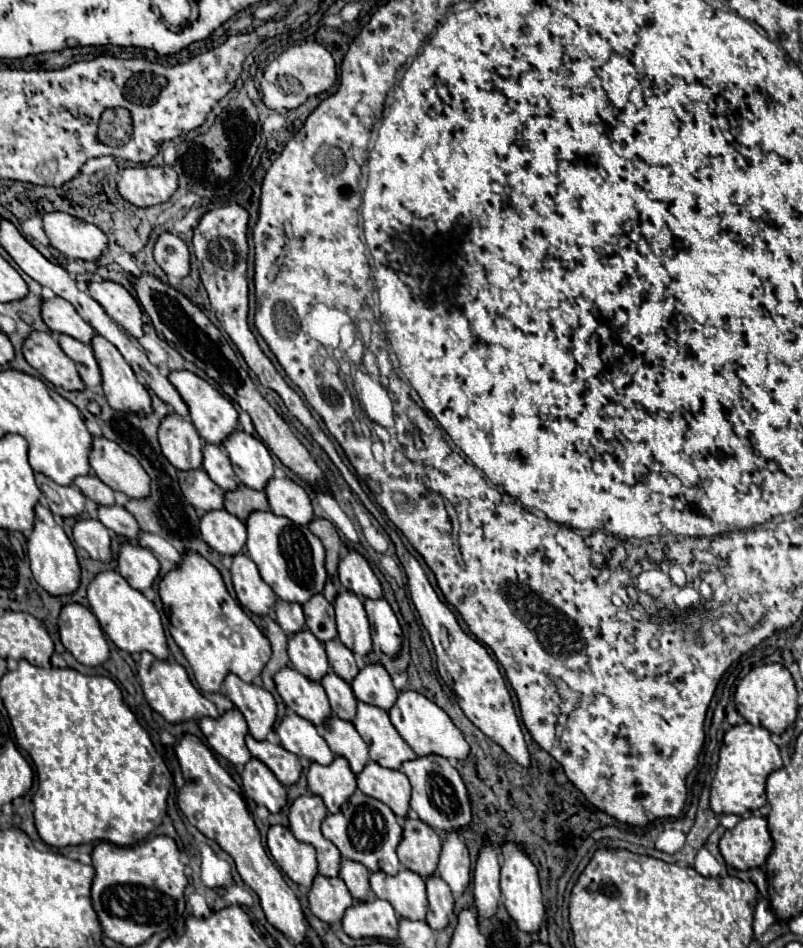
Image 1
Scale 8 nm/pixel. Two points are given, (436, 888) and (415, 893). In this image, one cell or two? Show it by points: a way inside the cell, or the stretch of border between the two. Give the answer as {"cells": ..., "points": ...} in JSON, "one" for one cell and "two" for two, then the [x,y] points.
{"cells":"two","points":[[425,879],[426,893],[428,898],[428,912],[426,921]]}

